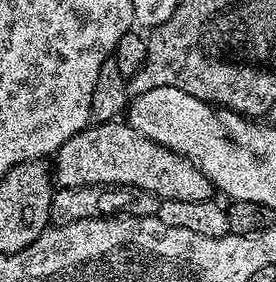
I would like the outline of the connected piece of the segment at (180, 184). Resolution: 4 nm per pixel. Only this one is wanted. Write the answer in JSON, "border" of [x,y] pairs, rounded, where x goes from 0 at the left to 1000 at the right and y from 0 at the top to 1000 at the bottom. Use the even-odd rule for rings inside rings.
{"border":[[[460,433],[333,440],[268,475],[196,543],[196,638],[225,667],[446,660],[536,681],[580,709],[732,716],[764,709],[775,663],[732,599],[674,557],[500,475]]]}

